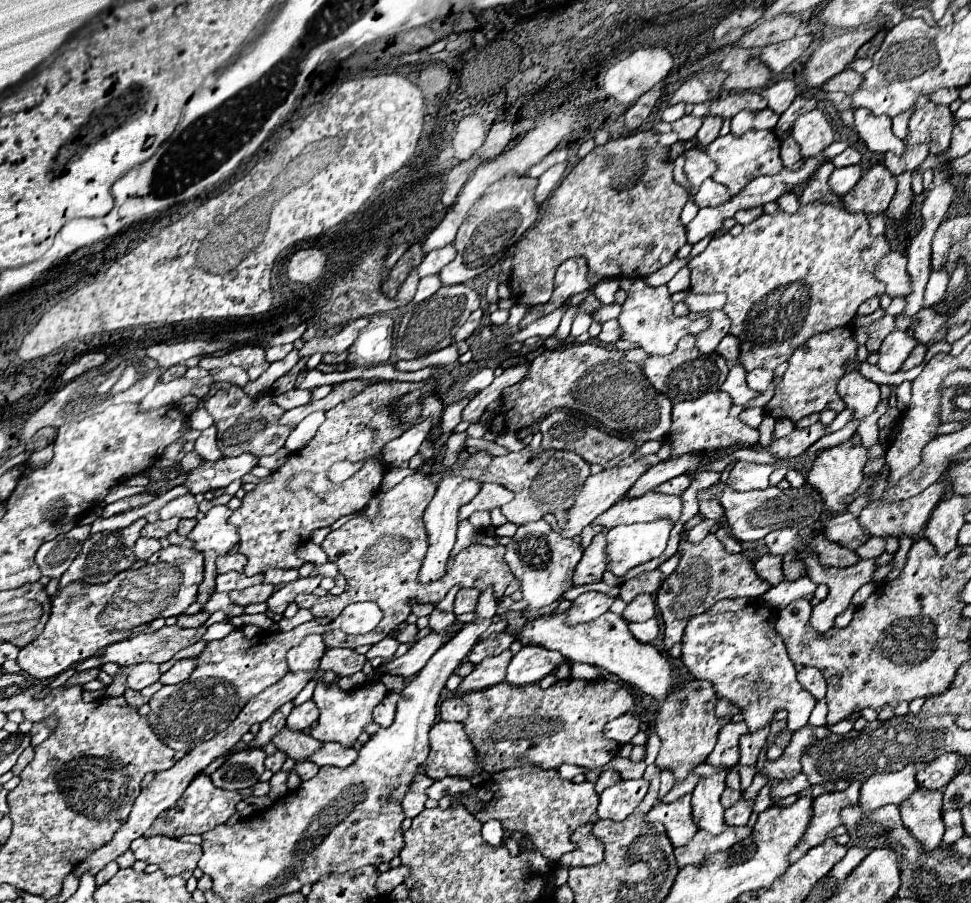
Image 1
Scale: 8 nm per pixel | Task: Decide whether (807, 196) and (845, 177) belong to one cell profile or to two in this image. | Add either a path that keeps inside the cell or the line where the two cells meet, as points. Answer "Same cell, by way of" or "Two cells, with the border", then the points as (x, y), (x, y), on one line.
Two cells, with the border (835, 168), (834, 172), (832, 172), (832, 175), (830, 176), (829, 185), (830, 188), (834, 191), (834, 194), (838, 194), (838, 196), (841, 197)

